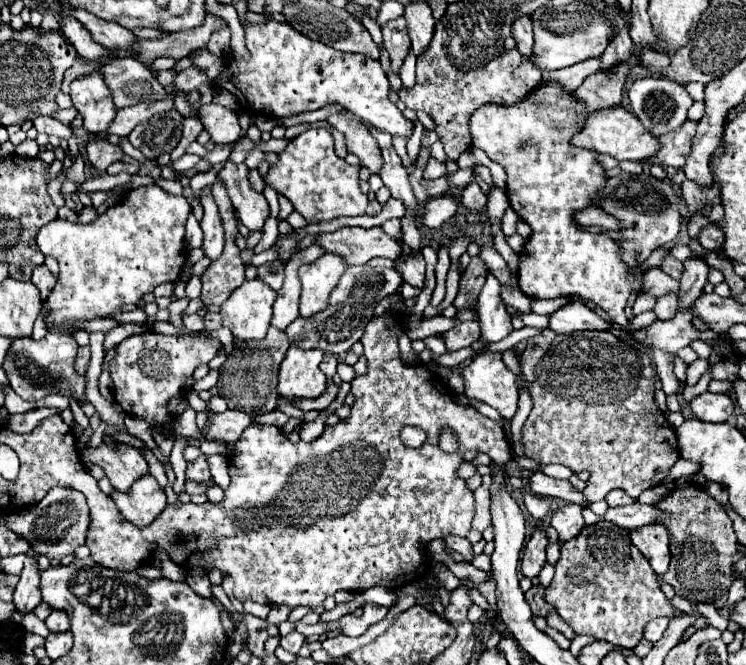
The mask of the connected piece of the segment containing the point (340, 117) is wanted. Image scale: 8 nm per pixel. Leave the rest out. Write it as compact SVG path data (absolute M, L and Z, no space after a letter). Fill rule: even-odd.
M338 113L338 115L330 115L326 121L334 129L344 133L348 151L354 153L356 157L360 157L362 165L368 167L370 173L380 171L380 165L382 165L380 147L378 147L376 139L370 135L370 131L366 129L366 125L360 119L356 119L350 113Z

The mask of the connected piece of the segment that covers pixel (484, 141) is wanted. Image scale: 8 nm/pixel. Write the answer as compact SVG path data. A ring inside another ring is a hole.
M556 83L536 87L526 99L512 107L488 105L472 113L472 147L482 149L492 161L500 163L508 173L506 193L512 209L532 227L532 237L526 241L524 251L520 253L518 267L518 285L530 299L556 299L566 295L578 295L600 305L618 325L626 325L626 301L632 289L640 291L642 275L628 277L630 267L620 261L620 247L608 235L594 235L580 231L578 223L572 219L574 211L590 207L590 199L596 199L596 193L604 187L606 175L600 163L596 161L598 153L574 147L570 143L572 135L580 131L586 121L582 105L574 99L574 93L564 91Z

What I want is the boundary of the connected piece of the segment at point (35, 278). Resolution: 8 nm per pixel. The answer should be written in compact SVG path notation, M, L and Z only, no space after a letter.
M40 265L40 267L36 267L34 273L32 273L32 283L38 287L40 299L44 301L44 299L48 299L48 295L52 293L52 287L56 285L56 279L54 279L54 275L48 271L46 265Z

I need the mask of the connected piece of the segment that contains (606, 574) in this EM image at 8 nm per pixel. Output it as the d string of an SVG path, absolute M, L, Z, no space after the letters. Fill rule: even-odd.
M600 521L596 525L584 527L578 537L562 543L562 557L556 563L556 575L544 593L546 603L554 605L558 615L574 629L576 635L590 635L604 639L616 647L632 649L642 639L644 625L656 617L674 617L674 609L666 595L662 593L656 573L650 563L640 555L636 545L630 541L630 531L616 527L612 523Z

